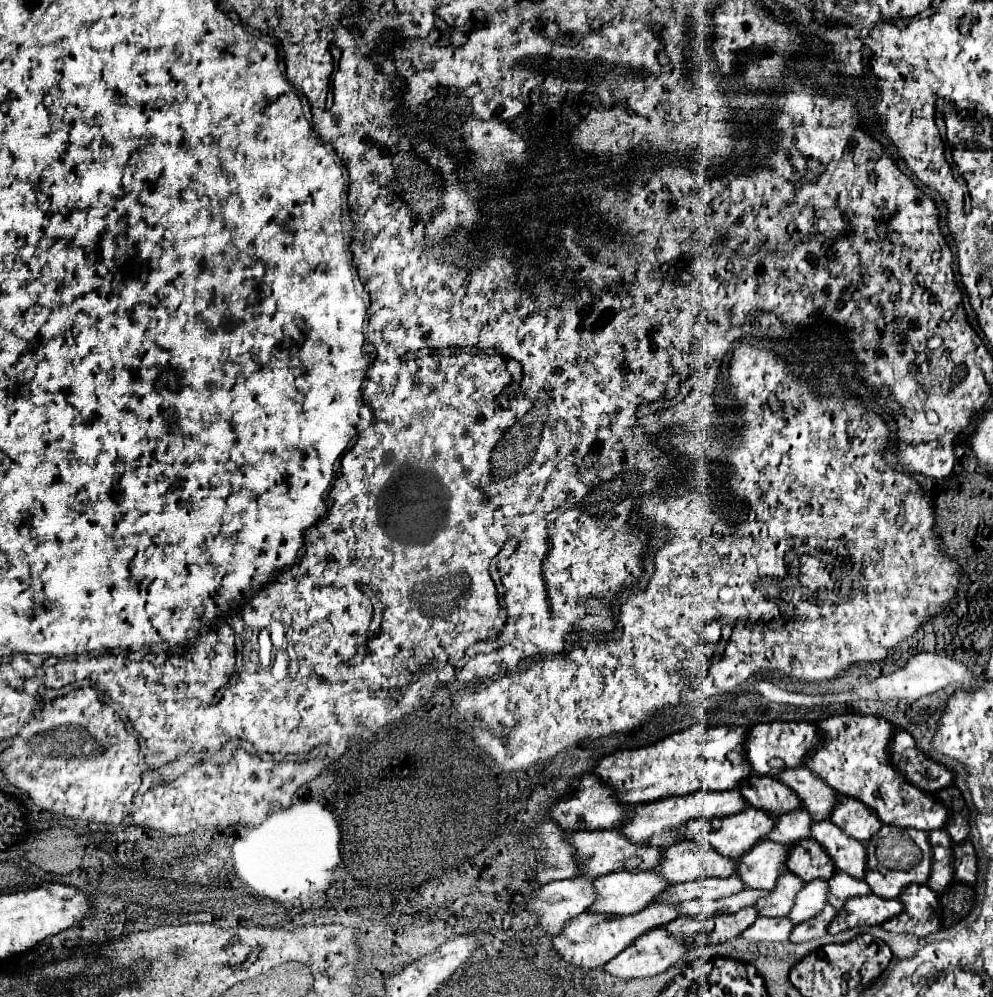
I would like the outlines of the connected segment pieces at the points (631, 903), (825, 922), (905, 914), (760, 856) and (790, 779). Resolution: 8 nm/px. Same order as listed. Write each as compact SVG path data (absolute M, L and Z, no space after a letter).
M616 871L596 879L600 897L588 911L612 913L612 915L634 915L646 905L654 903L656 897L668 887L668 881L656 871Z
M826 905L824 911L818 917L814 917L812 921L796 925L796 929L792 929L790 941L802 943L802 941L810 941L810 939L818 939L818 937L826 935L834 917L836 917L836 909L832 909L832 905Z
M908 885L900 895L904 911L882 927L892 933L910 933L926 937L940 931L940 899L928 885Z
M772 839L760 841L752 853L746 853L740 857L738 865L738 875L742 881L746 881L748 887L752 889L774 889L778 877L786 869L786 861L790 855L788 845L780 845Z
M808 767L800 769L788 769L788 773L778 775L780 781L784 781L790 789L796 789L796 793L804 801L804 809L812 813L814 821L828 821L840 793L832 787L828 787L826 781L822 781L816 773L812 773Z

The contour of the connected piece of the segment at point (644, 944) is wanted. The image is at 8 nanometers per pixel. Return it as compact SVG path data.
M658 927L658 929L644 933L644 937L640 937L640 941L636 941L636 945L630 945L624 953L620 953L620 957L614 957L612 961L608 961L606 969L608 969L608 973L612 973L616 977L652 977L652 975L664 973L666 969L676 965L678 959L682 959L686 955L686 951L688 949L680 939L676 939L664 927Z

